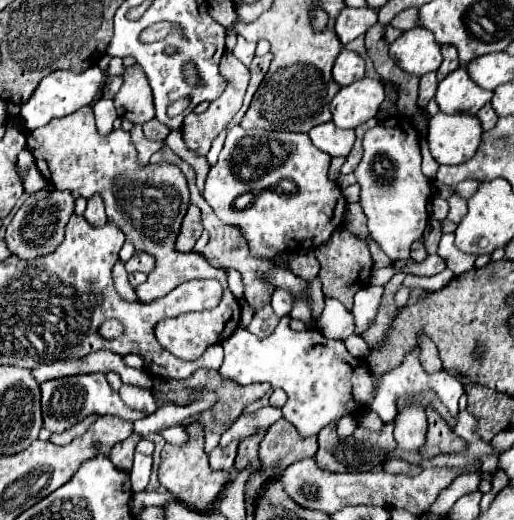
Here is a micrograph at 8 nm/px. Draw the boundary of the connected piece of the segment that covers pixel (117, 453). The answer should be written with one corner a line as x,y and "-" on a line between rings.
133,433
129,438
118,443
110,452
110,460
120,470
130,472
133,466
134,450
136,443
142,438
139,434

